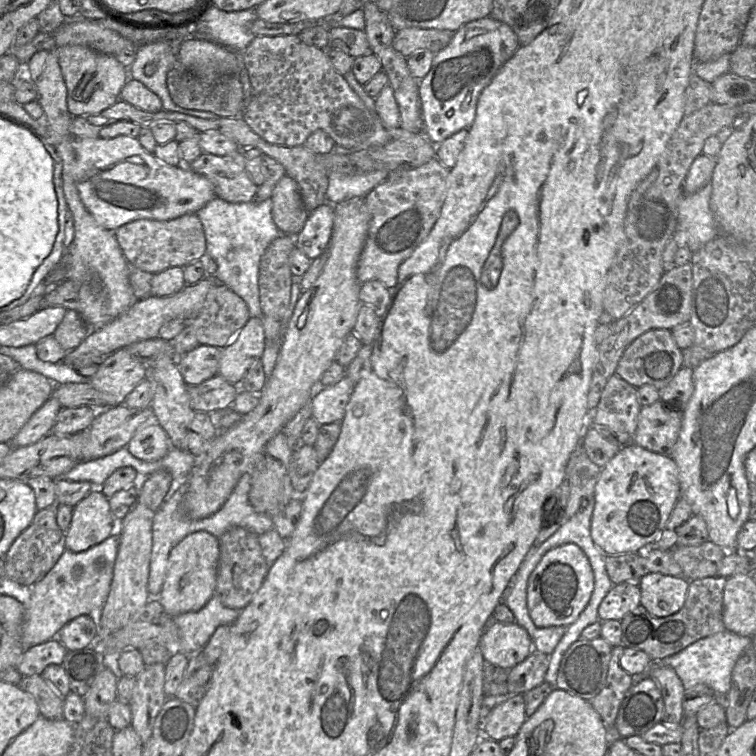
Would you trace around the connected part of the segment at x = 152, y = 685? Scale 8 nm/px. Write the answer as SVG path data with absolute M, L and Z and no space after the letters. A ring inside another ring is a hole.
M145 665L135 680L128 705L132 714L131 726L144 744L150 739L155 719L168 698L164 692L165 665Z

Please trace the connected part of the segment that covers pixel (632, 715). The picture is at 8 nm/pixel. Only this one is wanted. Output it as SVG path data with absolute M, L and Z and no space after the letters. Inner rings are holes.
M643 676L642 680L632 685L624 696L615 721L615 727L620 738L641 736L654 725L662 723L664 701L657 682L650 676Z

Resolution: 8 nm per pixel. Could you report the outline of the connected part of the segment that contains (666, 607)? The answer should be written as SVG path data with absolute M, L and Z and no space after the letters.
M647 571L639 580L640 604L655 617L666 617L684 605L690 580Z

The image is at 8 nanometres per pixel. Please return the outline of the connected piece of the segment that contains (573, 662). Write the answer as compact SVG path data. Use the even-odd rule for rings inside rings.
M602 637L578 639L562 657L556 686L585 700L603 688L613 647Z

